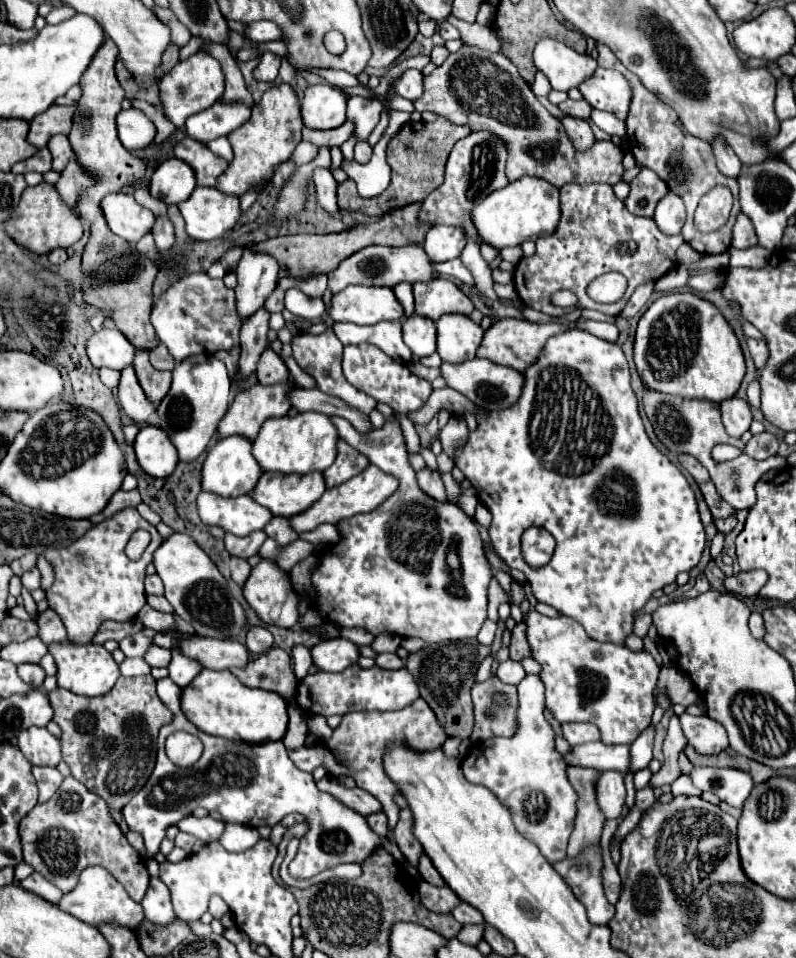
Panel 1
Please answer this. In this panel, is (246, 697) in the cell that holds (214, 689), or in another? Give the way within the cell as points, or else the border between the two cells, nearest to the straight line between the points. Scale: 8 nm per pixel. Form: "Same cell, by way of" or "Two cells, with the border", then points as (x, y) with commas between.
Same cell, by way of (223, 698)

